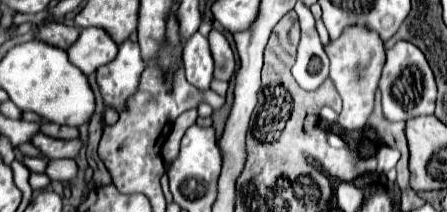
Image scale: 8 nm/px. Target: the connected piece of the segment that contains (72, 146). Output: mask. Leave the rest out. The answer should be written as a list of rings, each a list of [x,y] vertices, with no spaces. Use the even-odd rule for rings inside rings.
[[[38,133],[32,139],[32,145],[36,145],[48,159],[76,159],[84,143],[80,139],[72,141],[62,141],[62,139],[52,139],[44,133]]]

